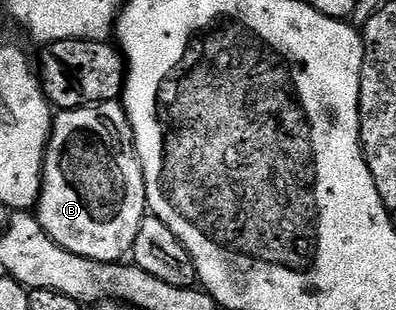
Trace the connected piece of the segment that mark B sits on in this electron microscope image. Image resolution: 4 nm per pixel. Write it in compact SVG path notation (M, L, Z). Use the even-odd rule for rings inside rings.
M119 100L104 101L100 105L81 105L78 109L57 112L52 118L48 150L44 152L44 178L38 202L38 216L46 235L74 255L82 255L91 261L120 263L131 254L147 209L136 140L123 104Z

